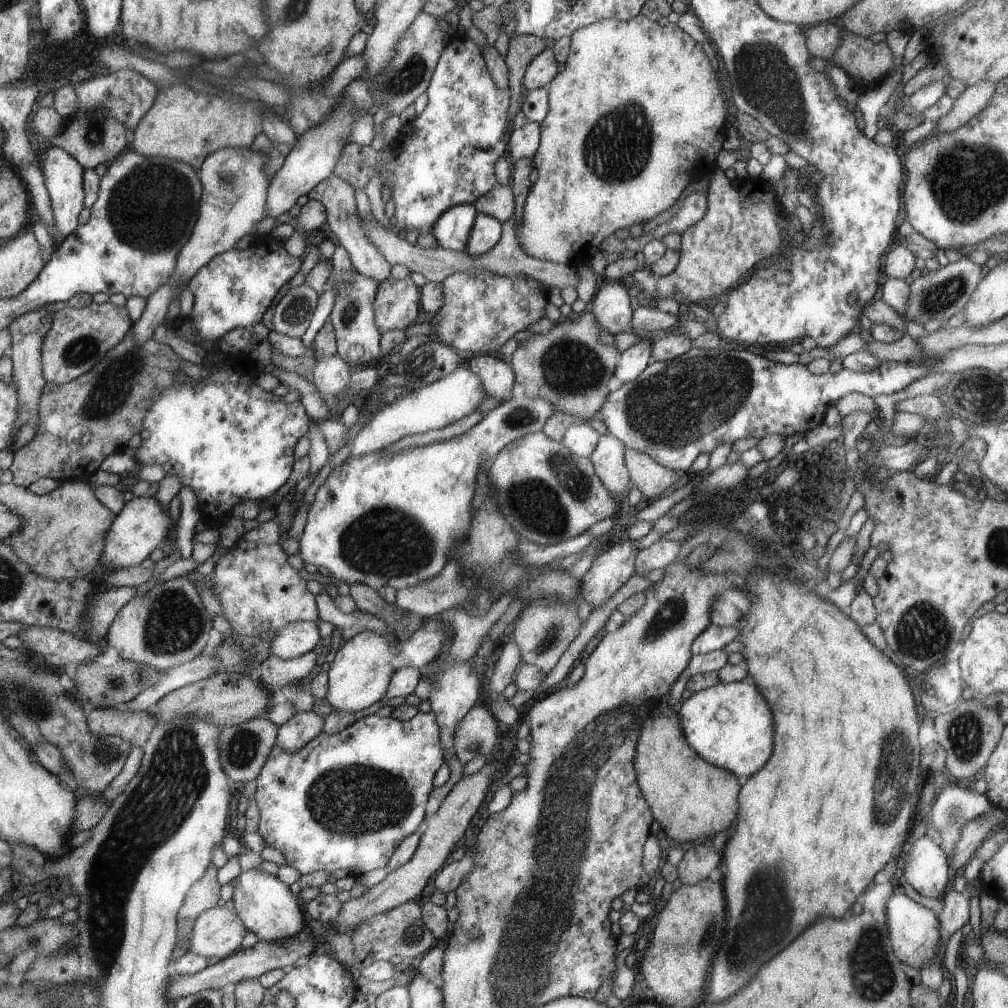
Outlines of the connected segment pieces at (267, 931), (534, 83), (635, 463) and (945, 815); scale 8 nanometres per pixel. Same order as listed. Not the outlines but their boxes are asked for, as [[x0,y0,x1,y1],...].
[[233,870,304,943],[523,44,559,91],[625,447,680,500],[925,782,992,863]]

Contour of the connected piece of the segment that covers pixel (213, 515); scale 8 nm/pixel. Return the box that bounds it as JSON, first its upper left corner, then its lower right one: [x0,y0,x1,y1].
[135,350,310,526]

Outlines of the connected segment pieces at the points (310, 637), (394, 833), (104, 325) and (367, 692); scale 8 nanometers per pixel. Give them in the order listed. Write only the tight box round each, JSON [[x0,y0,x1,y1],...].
[[271,621,322,659],[254,711,444,879],[41,302,132,384],[324,631,399,712]]

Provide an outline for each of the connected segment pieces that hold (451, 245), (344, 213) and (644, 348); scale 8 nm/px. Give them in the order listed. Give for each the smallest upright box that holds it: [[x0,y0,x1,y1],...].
[[430,204,478,252],[308,174,390,284],[615,337,653,384]]

